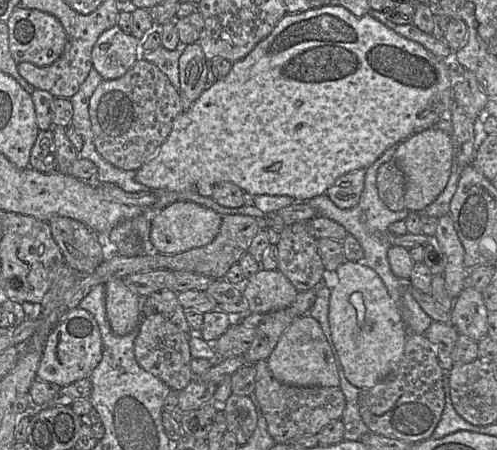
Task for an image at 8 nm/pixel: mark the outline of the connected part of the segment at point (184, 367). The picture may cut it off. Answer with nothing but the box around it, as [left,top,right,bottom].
[134,312,194,392]

